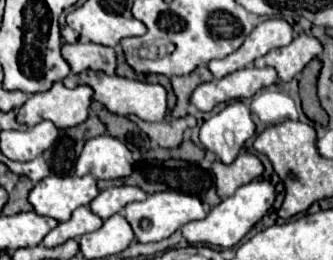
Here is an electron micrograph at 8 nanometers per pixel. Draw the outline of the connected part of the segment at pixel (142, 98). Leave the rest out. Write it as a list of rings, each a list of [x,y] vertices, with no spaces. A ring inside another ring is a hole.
[[[86,70],[80,74],[82,84],[90,86],[94,90],[94,98],[102,102],[112,114],[120,116],[130,116],[136,114],[138,118],[146,122],[160,122],[166,116],[166,90],[160,84],[148,84],[148,82],[138,82],[138,80],[128,80],[120,76],[108,76],[104,72],[92,72]]]

